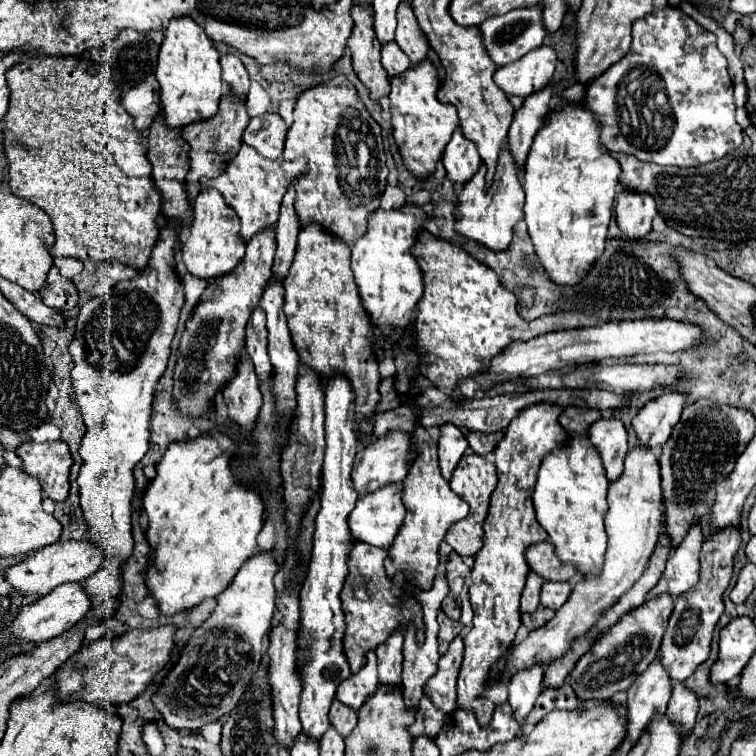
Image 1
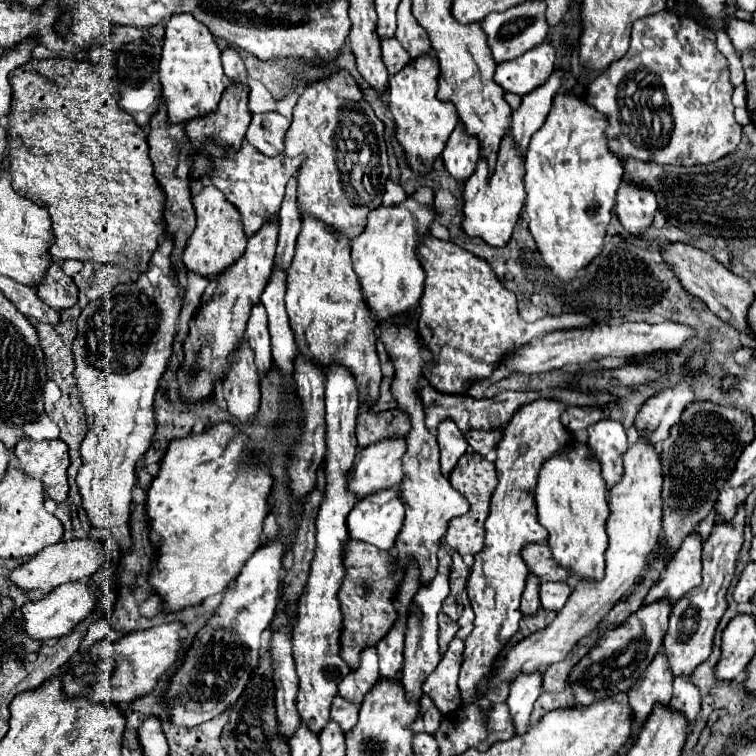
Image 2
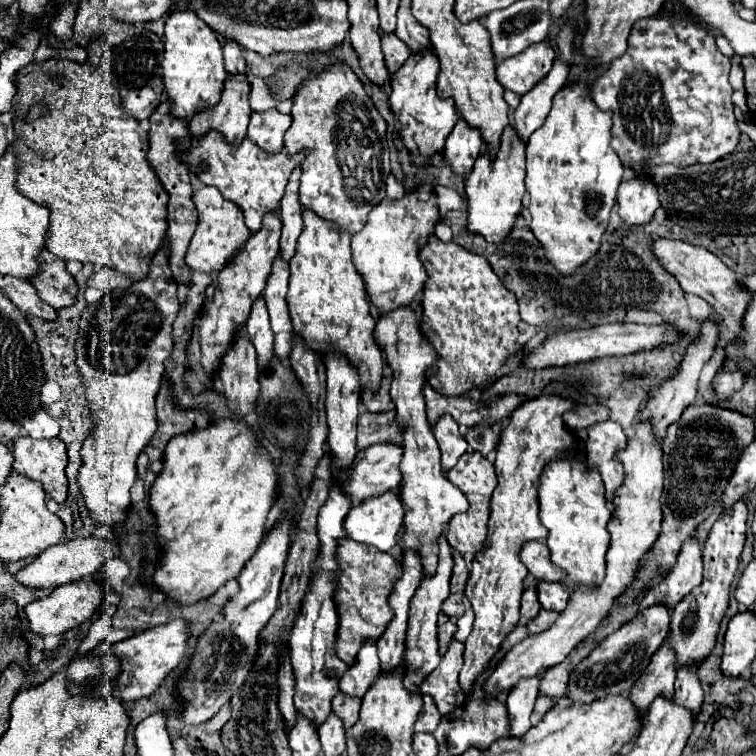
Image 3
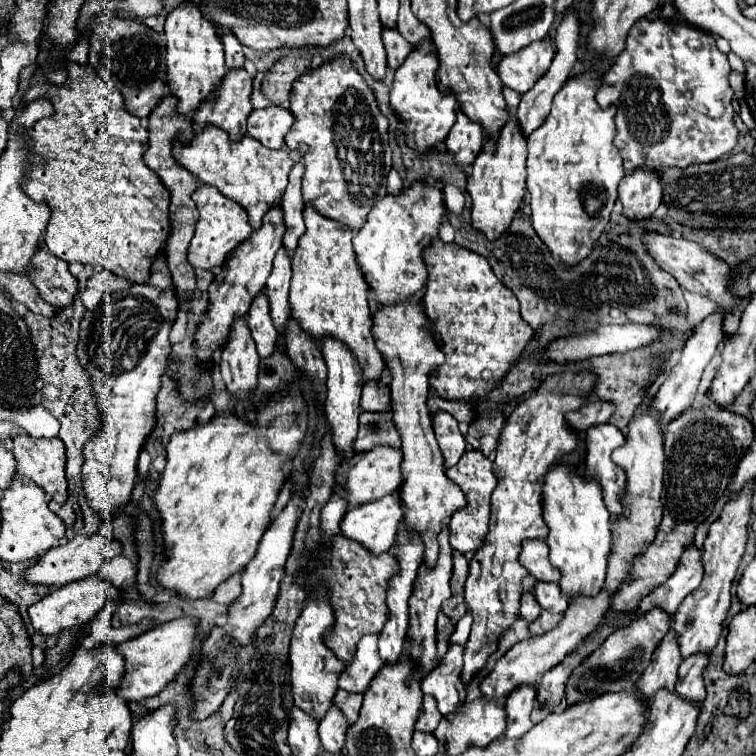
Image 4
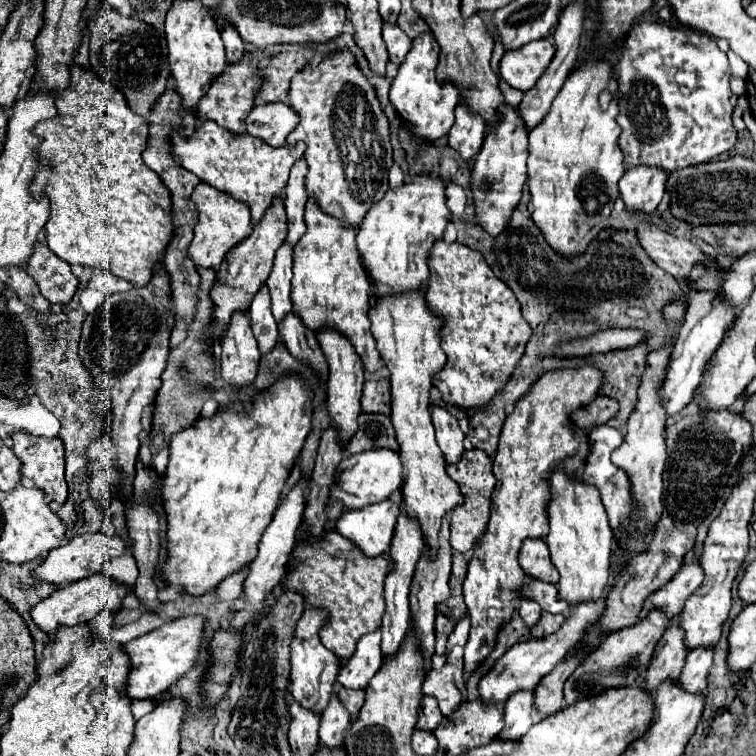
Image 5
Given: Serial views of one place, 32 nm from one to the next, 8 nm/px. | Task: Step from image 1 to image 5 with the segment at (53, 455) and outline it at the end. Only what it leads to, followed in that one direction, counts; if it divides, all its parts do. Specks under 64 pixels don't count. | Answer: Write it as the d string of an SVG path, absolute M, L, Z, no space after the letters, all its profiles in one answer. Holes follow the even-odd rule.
M16 432L12 436L12 450L16 452L24 478L32 480L58 504L66 502L68 490L64 480L64 444L60 438L36 438L32 434Z

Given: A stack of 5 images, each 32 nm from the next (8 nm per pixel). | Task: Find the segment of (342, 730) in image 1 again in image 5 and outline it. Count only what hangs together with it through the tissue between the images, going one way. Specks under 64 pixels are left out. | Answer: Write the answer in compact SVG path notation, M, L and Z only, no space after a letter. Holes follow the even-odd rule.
M336 686L336 694L338 694L338 700L344 704L344 708L348 710L350 718L356 720L358 712L360 712L360 706L364 704L364 692L352 692L352 690Z

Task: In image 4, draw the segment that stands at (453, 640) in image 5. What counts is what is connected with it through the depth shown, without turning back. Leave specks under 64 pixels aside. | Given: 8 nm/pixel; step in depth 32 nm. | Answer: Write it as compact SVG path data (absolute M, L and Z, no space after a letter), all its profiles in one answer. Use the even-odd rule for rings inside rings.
M468 610L468 612L462 616L462 620L458 620L458 624L456 624L456 632L452 634L452 642L466 644L468 634L470 634L470 626L472 626L472 614L470 614L470 610Z

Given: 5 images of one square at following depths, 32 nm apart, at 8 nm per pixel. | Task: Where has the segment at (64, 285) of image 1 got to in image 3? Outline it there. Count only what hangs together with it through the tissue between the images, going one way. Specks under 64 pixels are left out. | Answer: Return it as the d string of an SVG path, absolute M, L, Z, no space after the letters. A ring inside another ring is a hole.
M44 252L40 260L44 260L44 272L40 272L40 280L32 282L38 296L56 310L72 306L76 302L78 286L76 280L66 272L64 262L50 252Z

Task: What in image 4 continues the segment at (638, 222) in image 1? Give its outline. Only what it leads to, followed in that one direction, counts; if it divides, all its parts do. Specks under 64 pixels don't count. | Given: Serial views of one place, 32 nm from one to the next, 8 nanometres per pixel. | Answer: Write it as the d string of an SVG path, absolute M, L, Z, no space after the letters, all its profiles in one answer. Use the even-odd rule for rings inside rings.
M636 168L632 174L622 178L618 200L622 202L622 214L628 220L648 220L662 202L658 174L648 168Z

